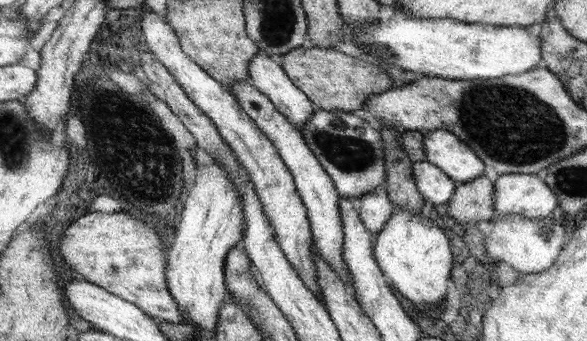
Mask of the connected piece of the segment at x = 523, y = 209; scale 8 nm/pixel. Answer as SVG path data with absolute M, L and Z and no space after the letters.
M536 174L504 175L494 181L496 216L522 215L540 220L551 217L553 211L561 207L543 177L535 177Z

